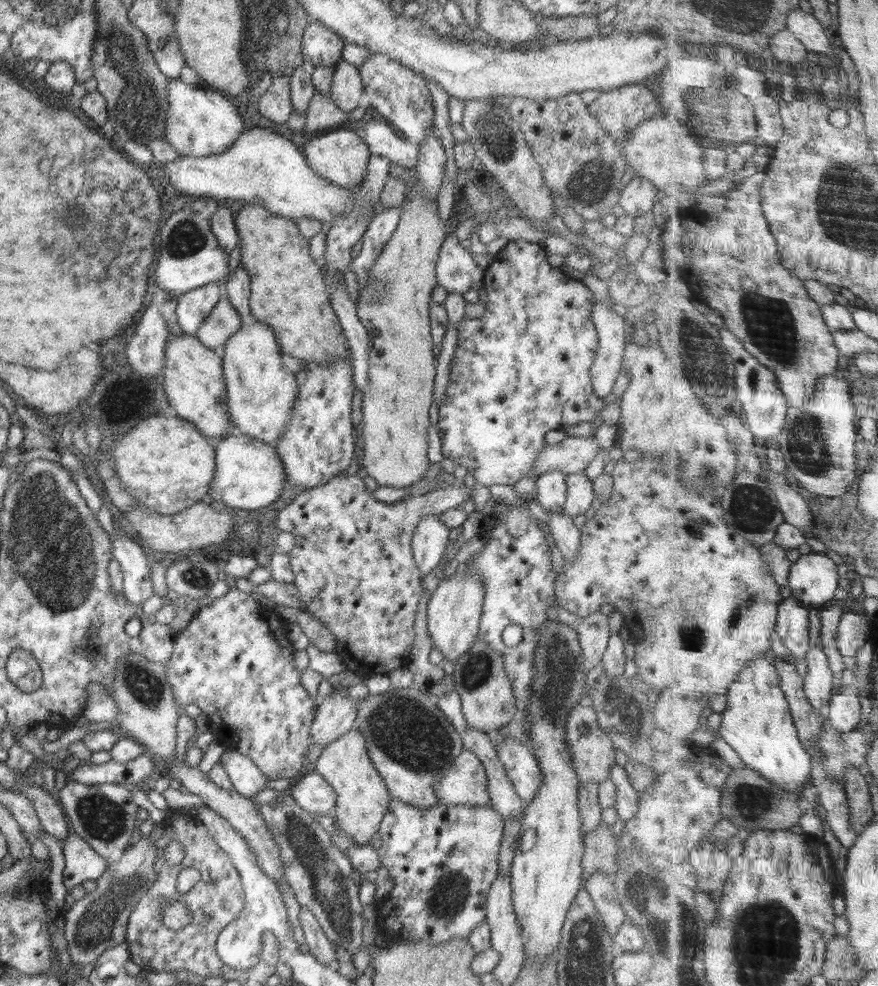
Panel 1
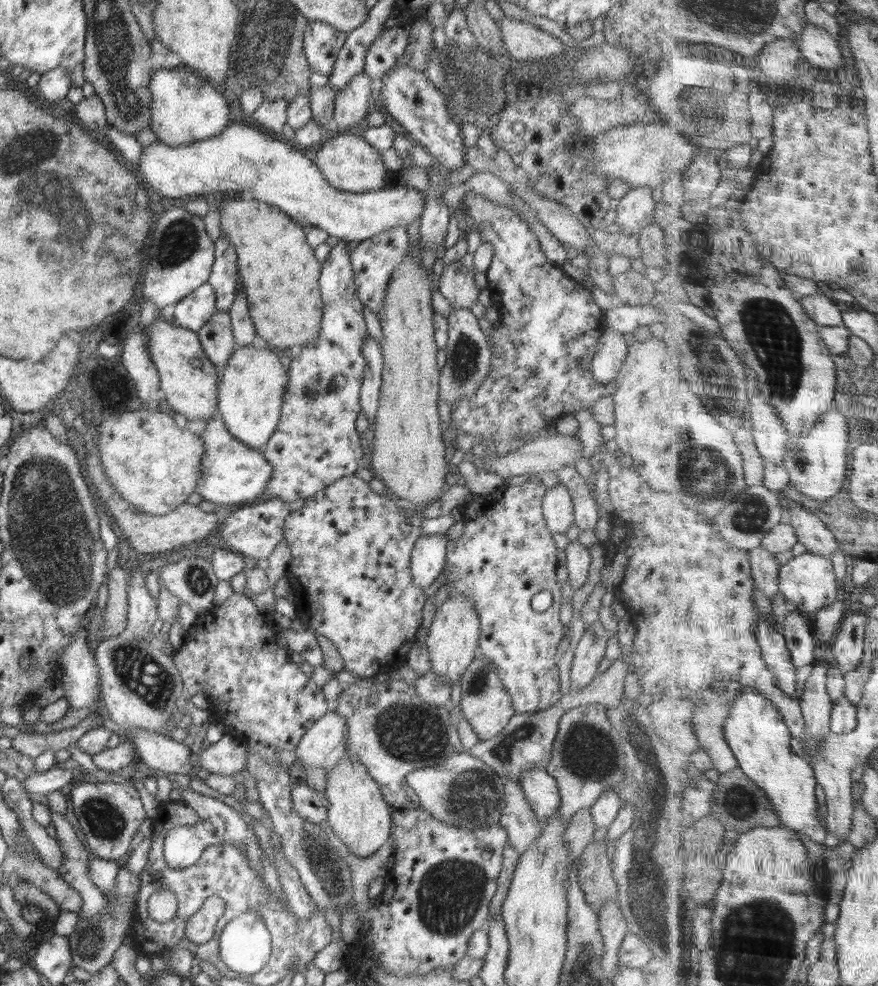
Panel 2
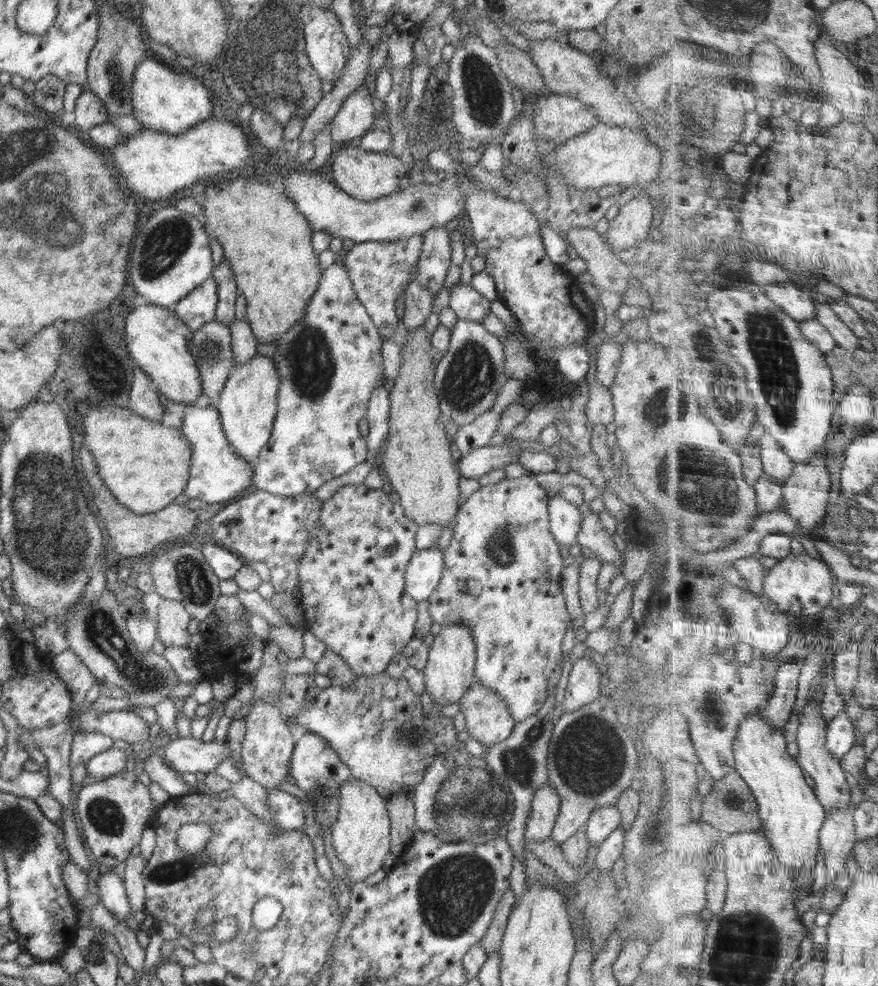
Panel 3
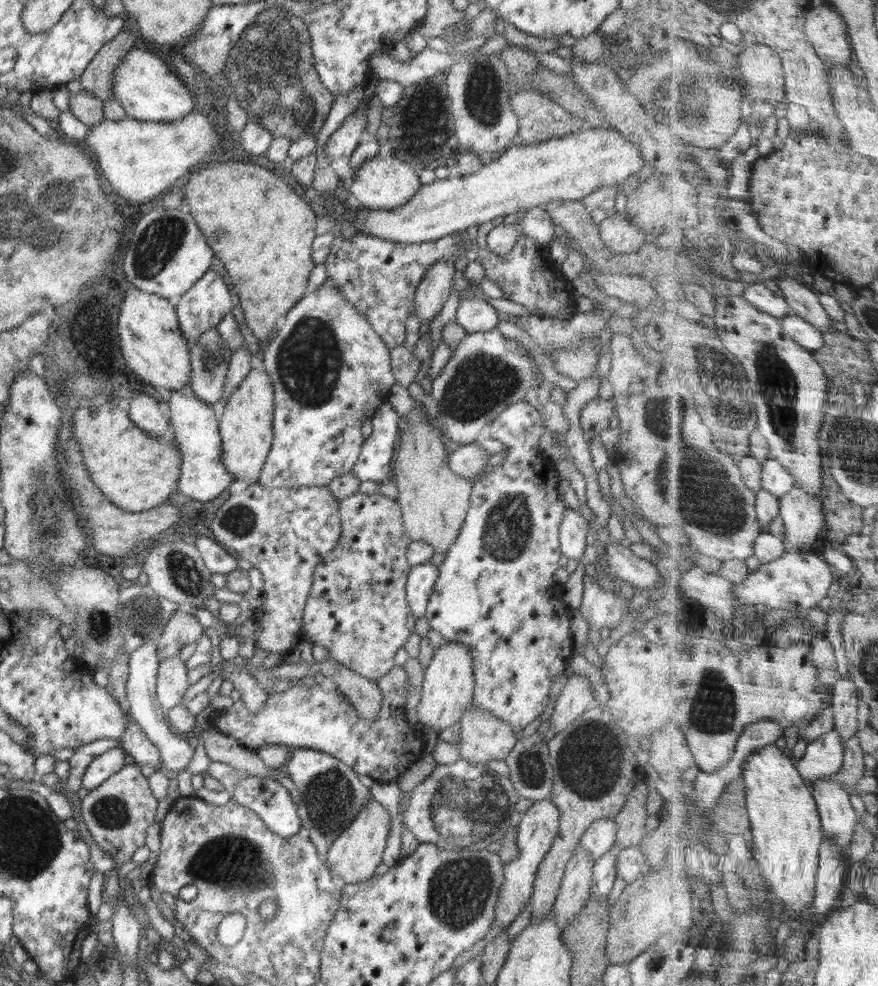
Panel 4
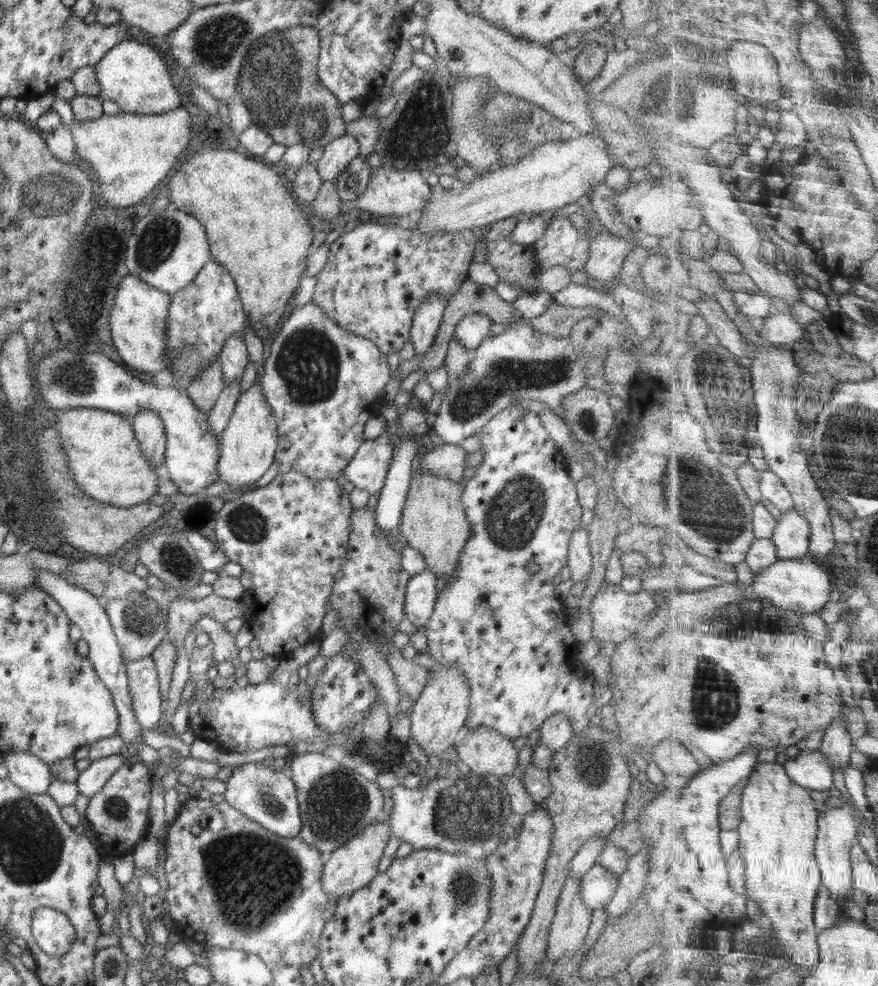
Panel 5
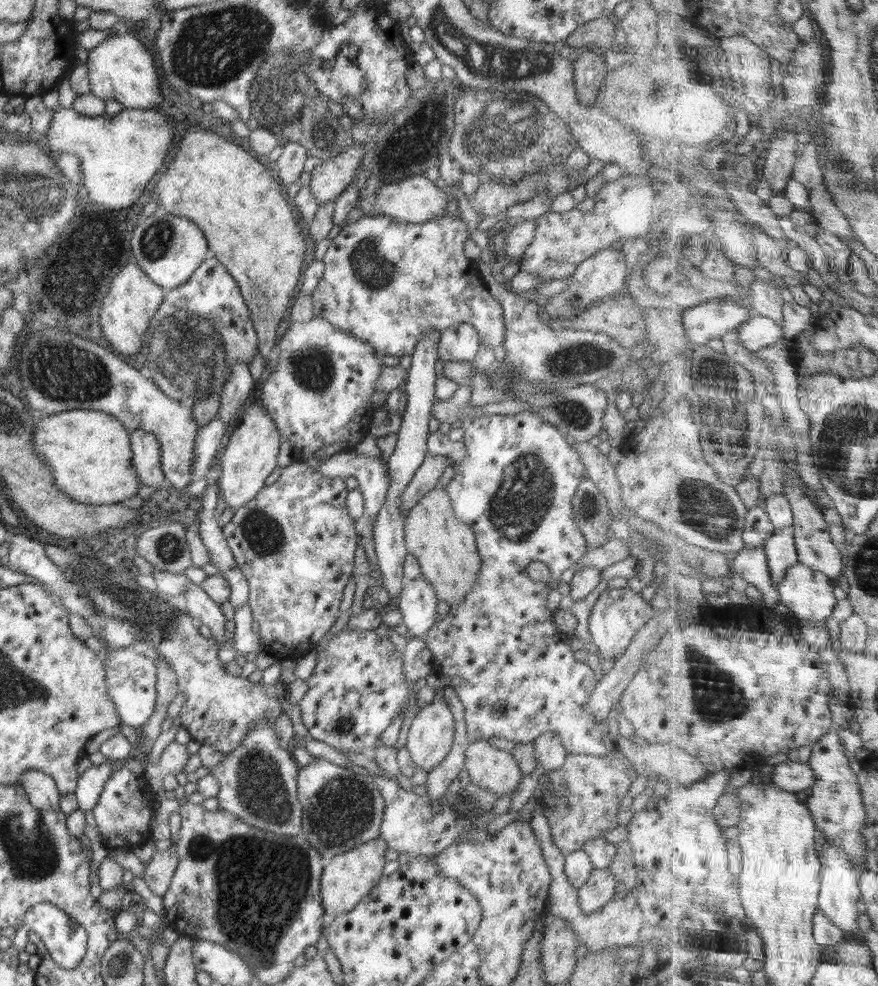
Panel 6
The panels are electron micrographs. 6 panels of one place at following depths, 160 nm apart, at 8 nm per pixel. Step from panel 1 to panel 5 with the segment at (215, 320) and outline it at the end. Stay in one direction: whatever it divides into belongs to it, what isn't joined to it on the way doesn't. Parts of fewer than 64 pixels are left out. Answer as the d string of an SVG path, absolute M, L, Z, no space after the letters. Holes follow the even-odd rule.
M218 358L210 359L206 368L200 371L192 380L192 384L188 386L186 394L190 398L192 404L198 407L200 412L206 416L216 405L222 390L224 389L223 372Z

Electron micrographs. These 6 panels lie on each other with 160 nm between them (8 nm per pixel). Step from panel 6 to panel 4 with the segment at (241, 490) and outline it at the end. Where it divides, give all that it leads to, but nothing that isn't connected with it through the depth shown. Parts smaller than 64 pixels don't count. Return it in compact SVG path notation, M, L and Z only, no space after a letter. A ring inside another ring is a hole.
M251 369L242 384L232 392L219 421L219 435L223 442L222 462L236 480L248 484L256 482L272 444L274 404L270 379L266 371Z

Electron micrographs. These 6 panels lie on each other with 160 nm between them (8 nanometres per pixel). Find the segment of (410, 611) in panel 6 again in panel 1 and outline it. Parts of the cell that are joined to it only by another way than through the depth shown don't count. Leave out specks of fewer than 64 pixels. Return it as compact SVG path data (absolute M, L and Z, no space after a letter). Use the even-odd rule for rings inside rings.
M440 515L425 516L418 524L411 540L414 560L422 576L434 570L449 543L449 529L445 528Z

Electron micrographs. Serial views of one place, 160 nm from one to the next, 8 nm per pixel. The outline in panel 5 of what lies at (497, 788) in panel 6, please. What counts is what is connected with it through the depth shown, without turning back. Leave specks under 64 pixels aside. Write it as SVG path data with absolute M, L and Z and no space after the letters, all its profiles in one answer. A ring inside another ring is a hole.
M490 728L464 731L455 746L460 761L470 768L470 774L482 777L514 776L518 771L518 751L509 739Z

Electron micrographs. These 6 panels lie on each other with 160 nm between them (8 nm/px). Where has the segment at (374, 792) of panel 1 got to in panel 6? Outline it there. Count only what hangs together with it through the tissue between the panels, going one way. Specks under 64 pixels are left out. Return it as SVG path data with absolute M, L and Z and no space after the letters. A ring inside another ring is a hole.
M378 837L360 847L353 848L345 853L337 854L334 858L325 862L321 877L321 899L322 906L328 919L336 915L346 914L354 908L360 899L363 899L376 886L378 880L383 876L386 857L384 851L387 842Z

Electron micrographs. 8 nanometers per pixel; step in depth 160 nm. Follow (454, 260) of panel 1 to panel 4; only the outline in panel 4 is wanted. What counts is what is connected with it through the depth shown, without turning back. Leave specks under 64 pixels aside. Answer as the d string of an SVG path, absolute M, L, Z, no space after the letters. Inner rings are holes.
M466 298L459 301L456 324L460 324L466 334L493 330L498 327L500 320L500 313L486 300Z

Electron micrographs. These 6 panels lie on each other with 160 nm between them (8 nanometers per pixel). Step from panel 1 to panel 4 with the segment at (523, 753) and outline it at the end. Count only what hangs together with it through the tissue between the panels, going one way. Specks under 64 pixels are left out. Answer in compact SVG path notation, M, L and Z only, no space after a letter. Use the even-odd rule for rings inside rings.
M550 799L534 801L532 807L524 812L523 816L515 817L514 826L519 830L515 845L519 848L518 858L508 864L504 864L504 883L500 887L498 902L496 903L495 919L491 929L486 936L479 940L470 950L467 950L456 959L451 969L458 970L462 965L469 962L470 959L478 958L479 954L485 949L485 946L499 935L516 918L516 915L522 910L522 907L530 901L533 893L533 883L536 880L538 867L544 860L547 852L552 846L553 840L559 833L559 812Z

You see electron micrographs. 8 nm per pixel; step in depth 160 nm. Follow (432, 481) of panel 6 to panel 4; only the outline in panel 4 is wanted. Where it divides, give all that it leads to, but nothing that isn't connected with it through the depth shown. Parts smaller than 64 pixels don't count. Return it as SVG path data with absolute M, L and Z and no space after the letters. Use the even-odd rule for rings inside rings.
M477 442L451 446L448 466L454 474L473 481L488 470L488 455Z

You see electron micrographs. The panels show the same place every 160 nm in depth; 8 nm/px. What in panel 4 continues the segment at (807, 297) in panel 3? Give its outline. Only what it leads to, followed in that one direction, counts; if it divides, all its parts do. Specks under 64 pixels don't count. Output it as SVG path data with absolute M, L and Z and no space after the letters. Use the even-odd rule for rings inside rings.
M758 282L748 285L744 294L754 306L782 320L791 316L790 303L786 294L769 282Z

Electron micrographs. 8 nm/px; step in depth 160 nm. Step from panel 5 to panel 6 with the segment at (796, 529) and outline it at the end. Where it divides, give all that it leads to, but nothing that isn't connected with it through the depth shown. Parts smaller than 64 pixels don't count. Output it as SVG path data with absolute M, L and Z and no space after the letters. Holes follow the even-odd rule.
M794 526L777 529L765 545L776 586L784 580L788 570L801 563L795 529Z

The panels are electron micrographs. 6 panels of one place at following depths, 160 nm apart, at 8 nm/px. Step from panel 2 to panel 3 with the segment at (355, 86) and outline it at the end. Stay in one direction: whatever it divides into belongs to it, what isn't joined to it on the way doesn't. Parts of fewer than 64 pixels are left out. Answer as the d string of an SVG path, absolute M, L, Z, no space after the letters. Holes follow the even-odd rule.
M358 87L342 103L328 126L332 140L339 146L356 144L374 122L374 107L370 87Z

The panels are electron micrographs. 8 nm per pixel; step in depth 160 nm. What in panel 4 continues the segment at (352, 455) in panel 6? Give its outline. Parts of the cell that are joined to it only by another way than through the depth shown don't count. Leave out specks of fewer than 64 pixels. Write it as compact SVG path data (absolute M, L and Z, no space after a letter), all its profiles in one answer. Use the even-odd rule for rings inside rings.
M386 400L371 416L372 433L364 439L352 472L362 481L387 481L391 474L390 462L394 458L394 442L398 438L398 414Z

